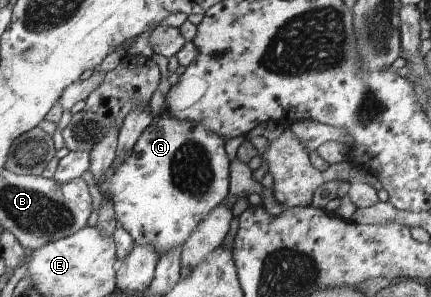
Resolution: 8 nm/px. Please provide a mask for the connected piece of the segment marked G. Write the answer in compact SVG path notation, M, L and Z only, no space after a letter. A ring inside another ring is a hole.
M161 114L144 129L140 139L134 143L130 155L122 163L112 163L97 187L103 197L110 197L114 217L130 233L138 245L152 245L159 257L166 255L186 243L196 225L206 219L228 195L230 159L226 154L224 139L208 131L200 123L180 121Z

